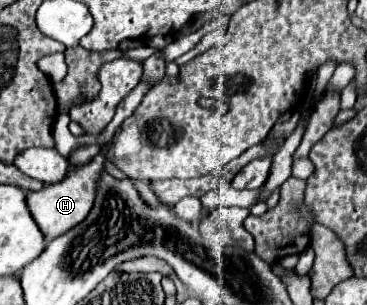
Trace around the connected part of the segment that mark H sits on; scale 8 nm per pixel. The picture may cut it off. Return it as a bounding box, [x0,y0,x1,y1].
[26,145,110,240]

